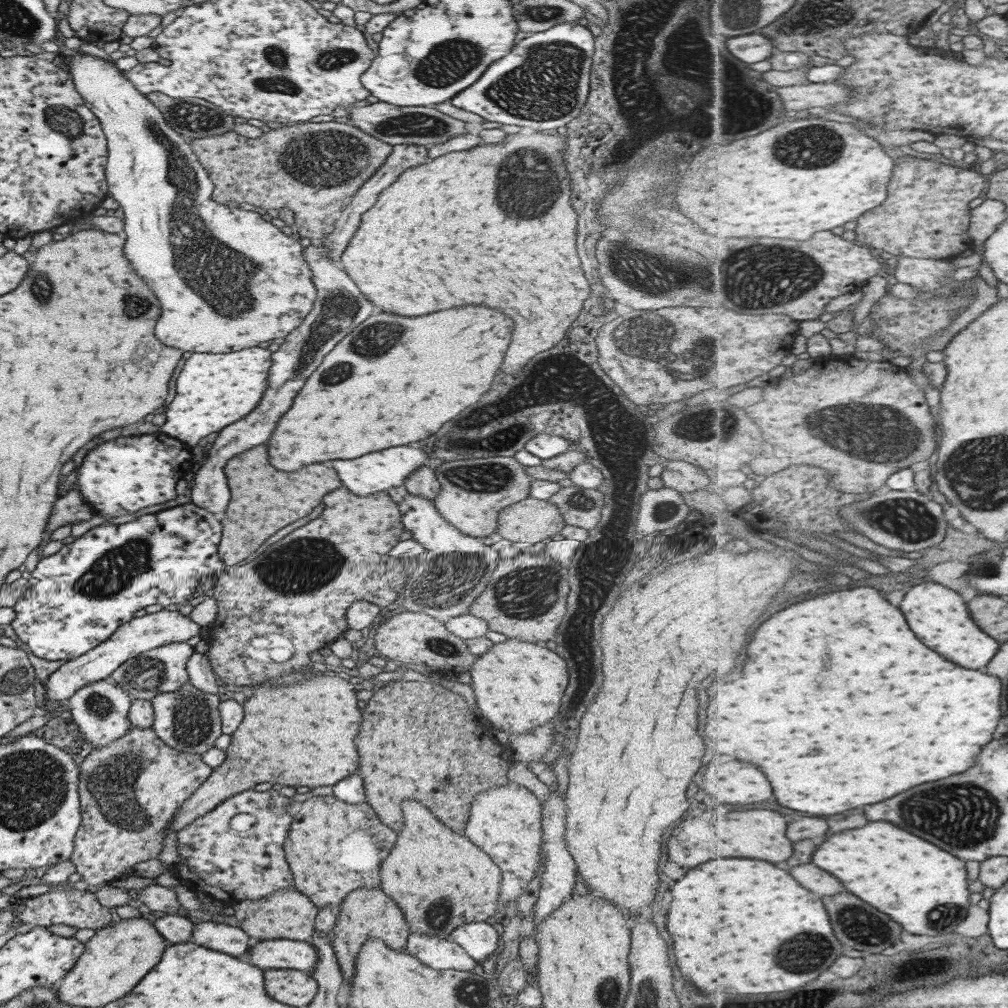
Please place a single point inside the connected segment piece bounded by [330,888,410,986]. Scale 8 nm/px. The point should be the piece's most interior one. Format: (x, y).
(365, 913)

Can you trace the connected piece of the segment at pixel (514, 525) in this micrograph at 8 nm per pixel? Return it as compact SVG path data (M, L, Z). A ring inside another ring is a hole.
M527 497L498 512L495 532L511 542L535 544L559 533L563 525L563 517L551 501Z

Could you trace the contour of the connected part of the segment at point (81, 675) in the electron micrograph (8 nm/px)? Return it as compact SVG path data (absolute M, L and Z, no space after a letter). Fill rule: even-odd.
M163 608L157 612L131 618L129 622L117 627L107 640L91 648L85 654L55 665L55 671L51 672L47 681L45 681L43 708L39 708L38 713L47 714L47 712L53 712L53 716L59 716L66 710L66 700L79 688L83 688L89 683L99 682L99 680L106 677L109 678L110 674L122 662L133 658L133 656L139 656L141 652L147 652L147 650L165 646L165 644L172 642L183 642L188 638L193 638L193 636L199 635L200 628L193 620L189 620L189 616L179 614L179 609L170 611Z

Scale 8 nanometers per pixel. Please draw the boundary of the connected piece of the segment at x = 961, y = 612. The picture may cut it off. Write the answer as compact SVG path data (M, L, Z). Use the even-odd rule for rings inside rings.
M931 582L919 584L911 588L911 592L905 596L901 610L905 612L905 616L909 616L909 626L913 628L913 632L917 632L917 636L921 636L921 640L925 640L929 648L941 652L945 658L961 664L963 668L979 670L987 666L999 652L1001 644L975 624L967 602L955 590Z

